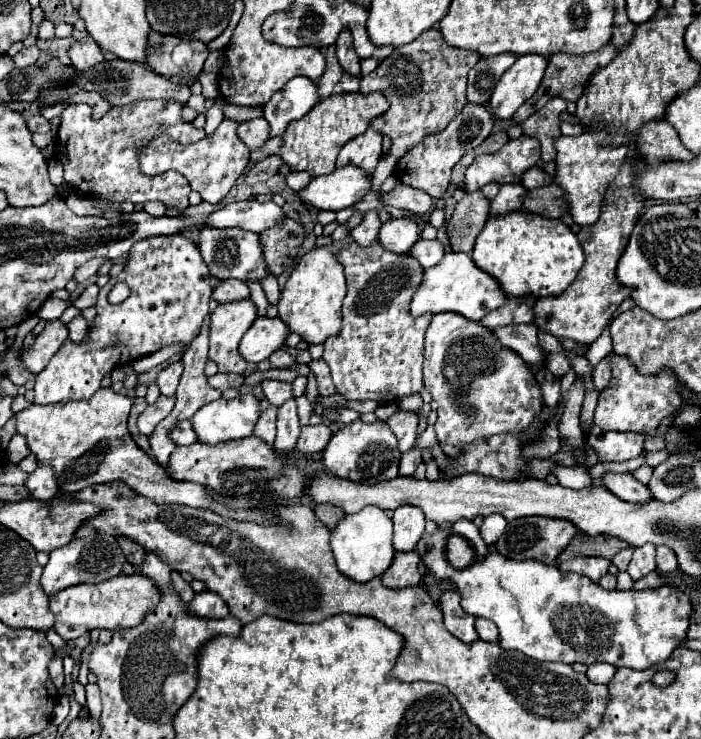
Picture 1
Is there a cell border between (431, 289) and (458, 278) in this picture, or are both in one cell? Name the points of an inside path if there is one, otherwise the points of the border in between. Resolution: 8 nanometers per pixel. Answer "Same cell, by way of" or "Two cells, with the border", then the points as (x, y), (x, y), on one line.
Same cell, by way of (442, 287)

